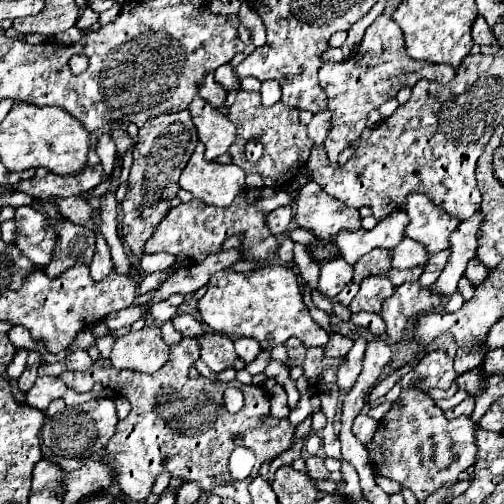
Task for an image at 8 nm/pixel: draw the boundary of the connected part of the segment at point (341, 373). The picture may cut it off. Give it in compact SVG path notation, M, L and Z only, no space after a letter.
M358 338L346 356L346 364L340 366L340 370L338 370L338 382L336 384L338 384L342 394L350 392L352 386L356 384L356 378L360 374L360 362L364 356L364 346L366 346L366 338Z

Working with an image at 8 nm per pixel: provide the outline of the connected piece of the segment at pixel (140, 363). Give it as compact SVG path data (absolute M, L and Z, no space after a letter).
M144 326L142 330L130 330L126 336L116 338L110 362L116 368L128 368L138 372L156 372L168 358L168 346L160 338L158 326Z

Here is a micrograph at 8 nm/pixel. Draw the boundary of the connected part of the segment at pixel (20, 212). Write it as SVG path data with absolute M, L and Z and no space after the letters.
M20 206L14 214L14 224L16 236L12 244L30 262L44 268L50 262L54 246L54 230L50 228L50 220L32 206Z

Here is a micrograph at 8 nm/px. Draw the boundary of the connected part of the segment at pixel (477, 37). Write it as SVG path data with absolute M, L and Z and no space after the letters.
M482 16L476 18L476 22L472 24L472 38L476 44L492 44L494 42L494 34L490 30L490 26L486 24L486 20Z

